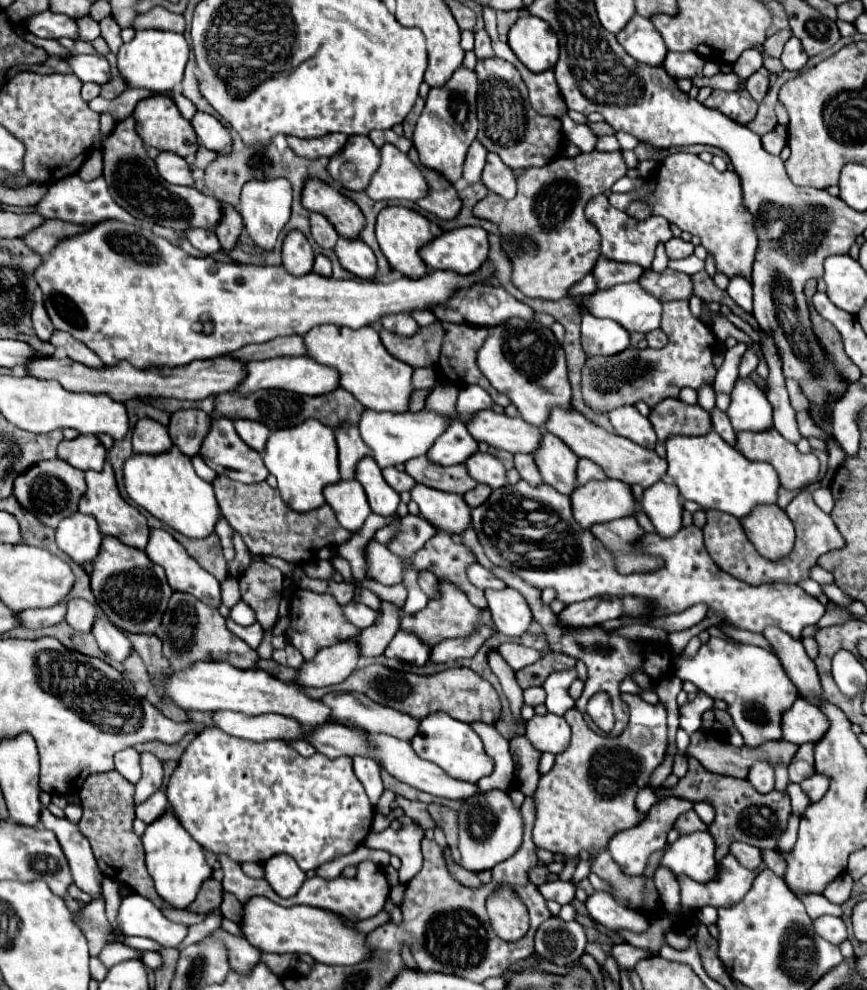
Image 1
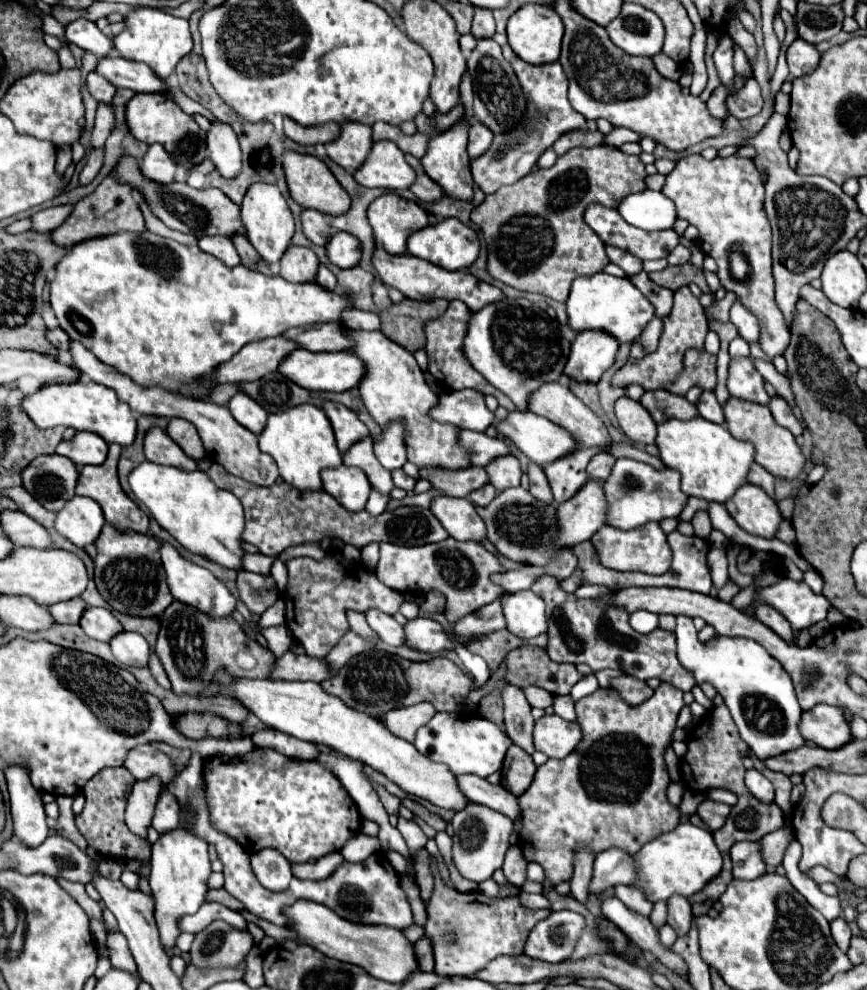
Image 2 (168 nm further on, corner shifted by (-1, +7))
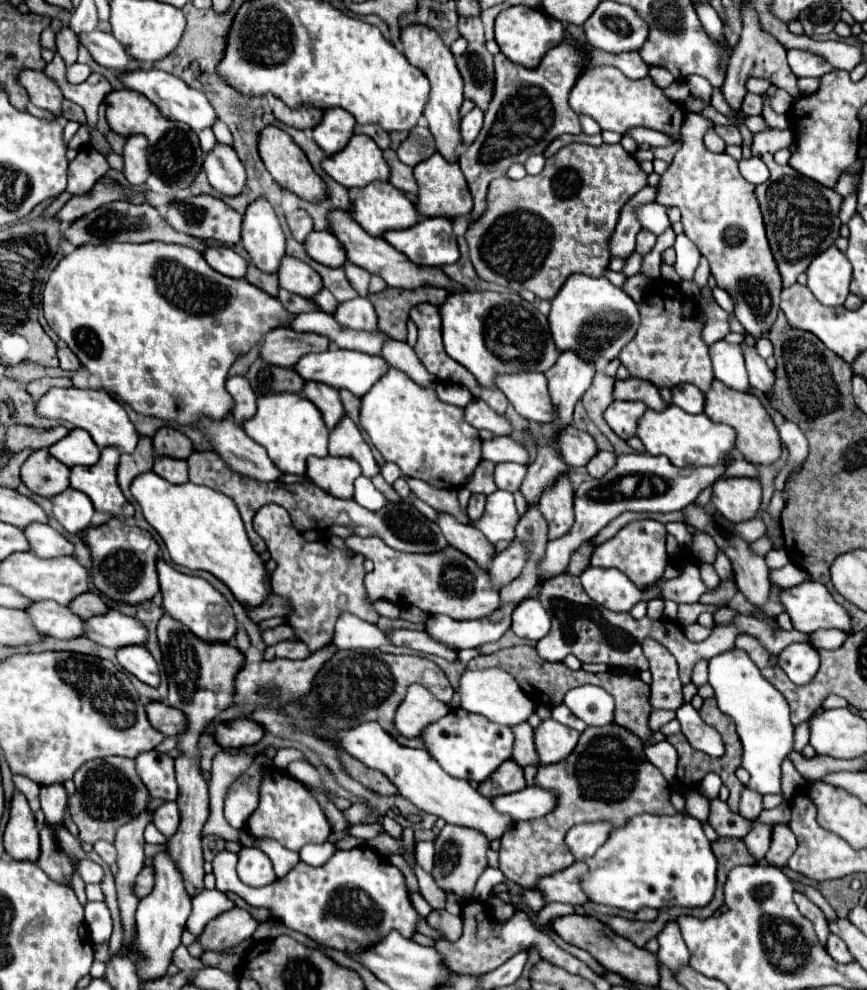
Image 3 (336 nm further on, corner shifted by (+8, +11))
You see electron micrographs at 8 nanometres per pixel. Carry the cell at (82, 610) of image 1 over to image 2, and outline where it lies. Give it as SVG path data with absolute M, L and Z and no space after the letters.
M89 607L83 613L79 625L91 639L97 639L103 643L109 643L111 637L115 637L115 635L119 635L119 631L123 631L117 617L111 611L101 609L101 607Z

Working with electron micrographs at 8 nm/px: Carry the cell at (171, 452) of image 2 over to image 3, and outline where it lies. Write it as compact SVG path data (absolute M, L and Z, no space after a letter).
M168 455L154 457L154 471L168 479L170 483L186 483L188 481L188 463L184 459L174 459Z

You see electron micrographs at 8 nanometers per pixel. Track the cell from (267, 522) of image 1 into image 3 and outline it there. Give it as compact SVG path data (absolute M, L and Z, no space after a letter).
M194 451L186 461L188 461L188 467L190 467L190 481L194 481L198 485L212 487L216 491L222 491L224 495L230 495L234 499L234 503L238 505L238 511L242 515L242 521L244 521L246 533L250 537L250 543L258 553L266 551L266 543L252 529L252 519L254 519L256 511L260 507L268 505L268 503L276 503L276 505L284 507L290 513L292 523L300 533L304 533L308 529L326 531L332 525L344 525L344 527L350 527L354 531L354 535L358 535L358 537L374 535L374 537L380 537L382 541L386 541L392 549L406 551L406 553L440 551L442 547L448 545L442 531L440 531L440 527L434 521L430 521L428 517L424 517L414 505L410 505L406 501L388 503L386 507L382 507L378 511L368 511L368 509L360 507L354 499L344 501L344 499L328 495L326 491L322 491L310 479L304 479L304 481L292 483L292 485L284 485L284 483L278 483L278 481L262 483L262 481L242 477L242 475L230 471L214 451Z

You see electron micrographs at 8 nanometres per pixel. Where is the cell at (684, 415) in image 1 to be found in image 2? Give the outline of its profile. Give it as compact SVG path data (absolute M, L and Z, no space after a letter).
M665 389L645 391L639 401L657 423L663 423L667 419L693 419L699 415L697 407L691 405L685 397L667 393Z

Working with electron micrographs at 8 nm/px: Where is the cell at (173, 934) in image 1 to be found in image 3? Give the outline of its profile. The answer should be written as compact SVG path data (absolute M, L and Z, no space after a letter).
M204 889L196 897L192 897L192 913L188 917L186 929L194 935L200 935L210 919L214 919L216 915L220 915L224 911L230 911L232 907L234 907L234 903L230 899L226 899L224 893L220 893L216 889L214 891Z

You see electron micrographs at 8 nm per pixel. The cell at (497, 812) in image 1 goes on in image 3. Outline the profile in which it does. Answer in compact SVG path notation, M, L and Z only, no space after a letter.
M444 825L440 835L436 837L436 867L434 867L434 881L440 889L450 889L462 899L472 899L474 885L482 871L488 867L488 853L490 841L482 831L474 831L470 827L460 825Z

